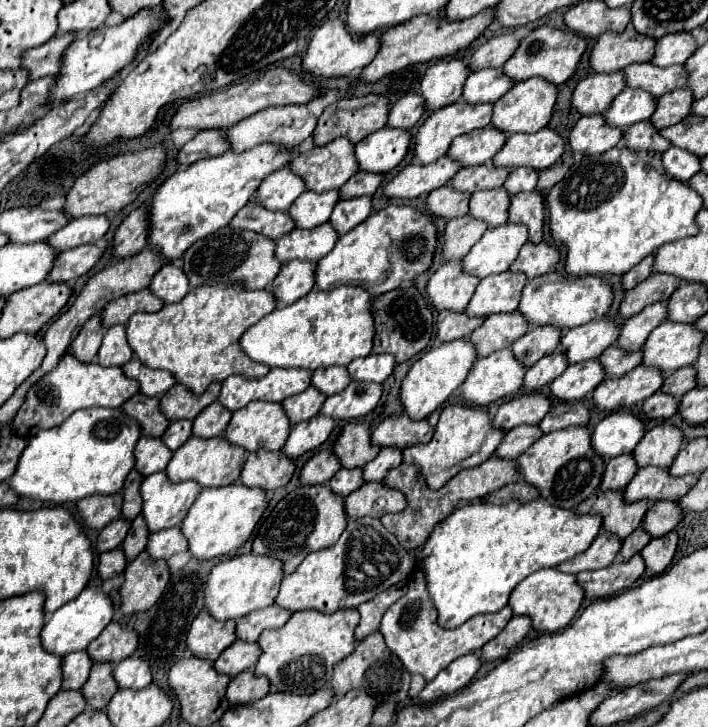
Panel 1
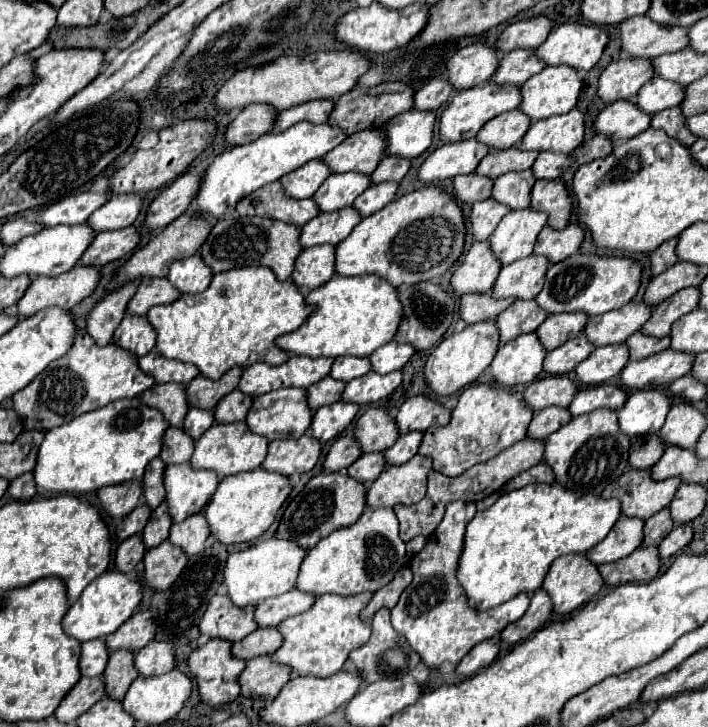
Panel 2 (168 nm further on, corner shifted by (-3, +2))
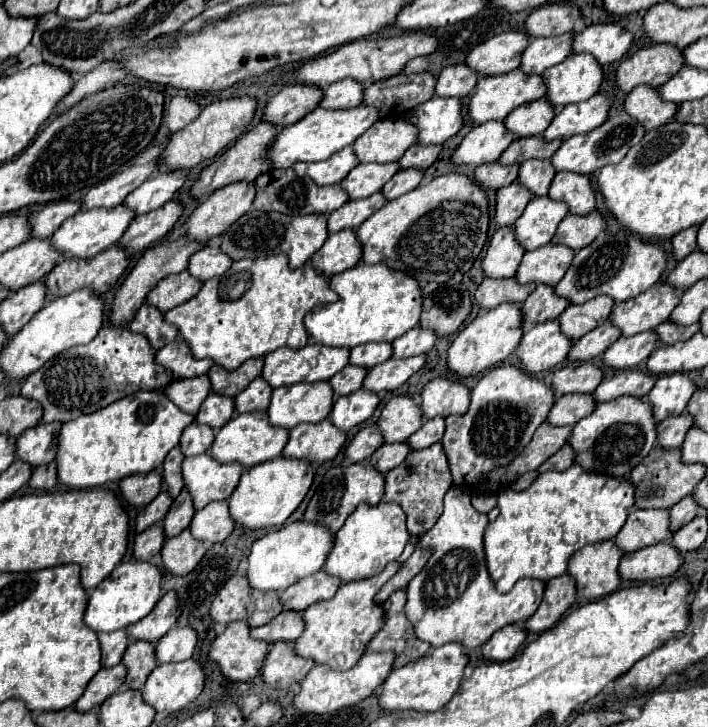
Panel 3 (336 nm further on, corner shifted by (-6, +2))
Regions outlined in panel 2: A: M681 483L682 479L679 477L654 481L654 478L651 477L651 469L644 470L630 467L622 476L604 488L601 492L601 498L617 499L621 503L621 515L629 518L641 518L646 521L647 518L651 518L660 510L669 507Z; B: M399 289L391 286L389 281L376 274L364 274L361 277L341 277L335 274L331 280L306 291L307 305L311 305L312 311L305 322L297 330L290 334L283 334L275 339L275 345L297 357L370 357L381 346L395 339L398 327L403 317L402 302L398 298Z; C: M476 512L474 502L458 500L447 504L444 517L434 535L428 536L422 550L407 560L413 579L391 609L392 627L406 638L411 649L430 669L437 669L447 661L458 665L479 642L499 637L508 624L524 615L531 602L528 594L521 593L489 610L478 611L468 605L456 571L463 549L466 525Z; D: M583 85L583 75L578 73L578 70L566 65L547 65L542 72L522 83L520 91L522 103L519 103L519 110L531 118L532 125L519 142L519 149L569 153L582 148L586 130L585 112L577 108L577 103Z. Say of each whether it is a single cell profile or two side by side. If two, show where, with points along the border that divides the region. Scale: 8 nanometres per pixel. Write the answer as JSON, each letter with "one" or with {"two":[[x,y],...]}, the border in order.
{"A":"one","B":"one","C":"one","D":{"two":[[576,107],[565,113],[556,113],[553,116],[538,119],[532,123]]}}

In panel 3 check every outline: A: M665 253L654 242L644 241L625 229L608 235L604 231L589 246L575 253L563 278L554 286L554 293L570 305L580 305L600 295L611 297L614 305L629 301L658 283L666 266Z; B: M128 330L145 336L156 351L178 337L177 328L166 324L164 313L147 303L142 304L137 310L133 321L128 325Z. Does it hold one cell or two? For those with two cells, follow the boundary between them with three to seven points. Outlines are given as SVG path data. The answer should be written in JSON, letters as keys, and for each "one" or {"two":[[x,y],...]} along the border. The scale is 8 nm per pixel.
{"A":"one","B":"one"}

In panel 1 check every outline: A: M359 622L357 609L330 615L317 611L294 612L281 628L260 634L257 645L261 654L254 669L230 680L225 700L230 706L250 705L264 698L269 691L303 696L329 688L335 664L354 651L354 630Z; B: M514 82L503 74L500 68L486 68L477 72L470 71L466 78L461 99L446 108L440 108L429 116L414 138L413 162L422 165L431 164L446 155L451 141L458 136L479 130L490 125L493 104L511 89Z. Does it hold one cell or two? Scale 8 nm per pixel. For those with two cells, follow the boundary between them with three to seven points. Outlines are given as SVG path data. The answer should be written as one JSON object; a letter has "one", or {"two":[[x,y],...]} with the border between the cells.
{"A":{"two":[[253,670],[255,675],[264,676],[268,680],[271,690]]},"B":{"two":[[461,99],[473,105],[476,103],[492,104]]}}

